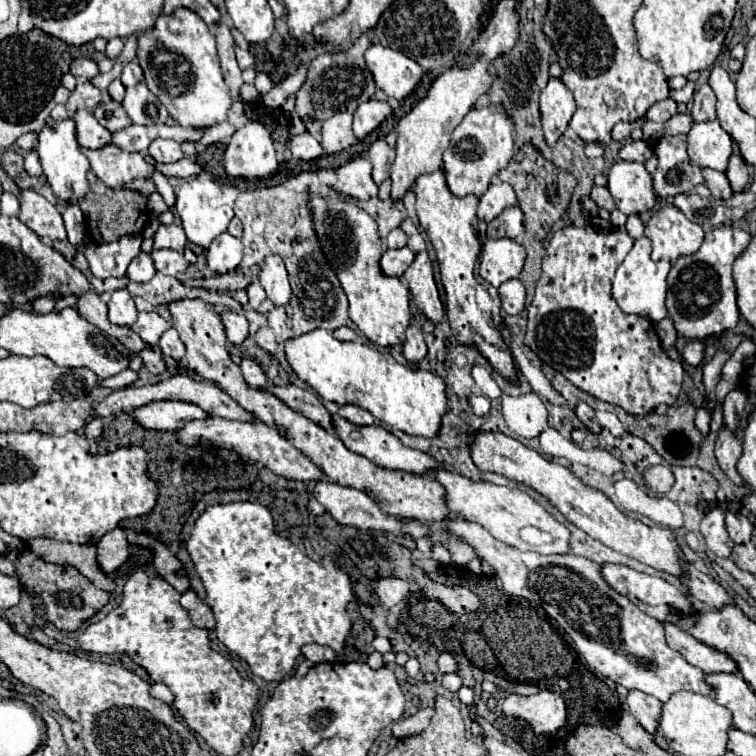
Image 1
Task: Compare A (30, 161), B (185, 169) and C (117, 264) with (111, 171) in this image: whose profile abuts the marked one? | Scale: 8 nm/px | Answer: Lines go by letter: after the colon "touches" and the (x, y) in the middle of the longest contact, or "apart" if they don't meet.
A: apart
B: touches (149, 163)
C: apart

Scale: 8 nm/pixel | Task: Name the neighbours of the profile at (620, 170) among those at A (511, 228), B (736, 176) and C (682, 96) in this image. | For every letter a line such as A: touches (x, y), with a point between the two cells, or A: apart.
A: apart
B: apart
C: apart

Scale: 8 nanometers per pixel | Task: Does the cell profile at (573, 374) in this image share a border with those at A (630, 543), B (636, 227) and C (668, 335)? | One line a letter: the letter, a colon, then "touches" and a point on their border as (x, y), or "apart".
A: apart
B: touches (628, 233)
C: touches (659, 338)

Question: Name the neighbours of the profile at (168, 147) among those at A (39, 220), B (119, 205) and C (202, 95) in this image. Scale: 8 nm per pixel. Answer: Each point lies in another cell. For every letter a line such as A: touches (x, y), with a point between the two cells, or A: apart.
A: apart
B: apart
C: apart

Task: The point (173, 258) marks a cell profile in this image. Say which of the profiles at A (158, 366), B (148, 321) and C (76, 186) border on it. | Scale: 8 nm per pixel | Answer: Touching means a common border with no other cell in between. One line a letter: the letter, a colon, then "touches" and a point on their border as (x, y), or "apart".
A: apart
B: apart
C: apart

